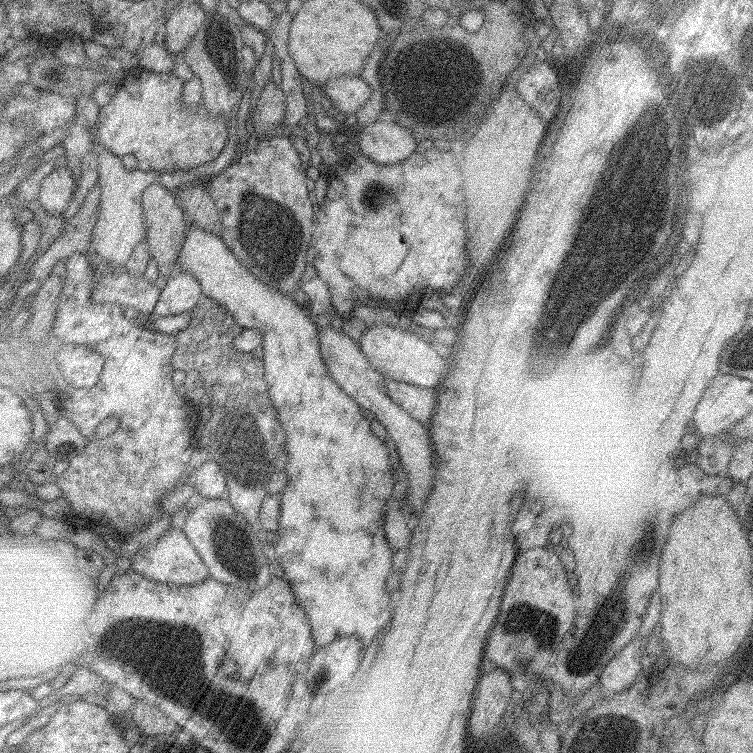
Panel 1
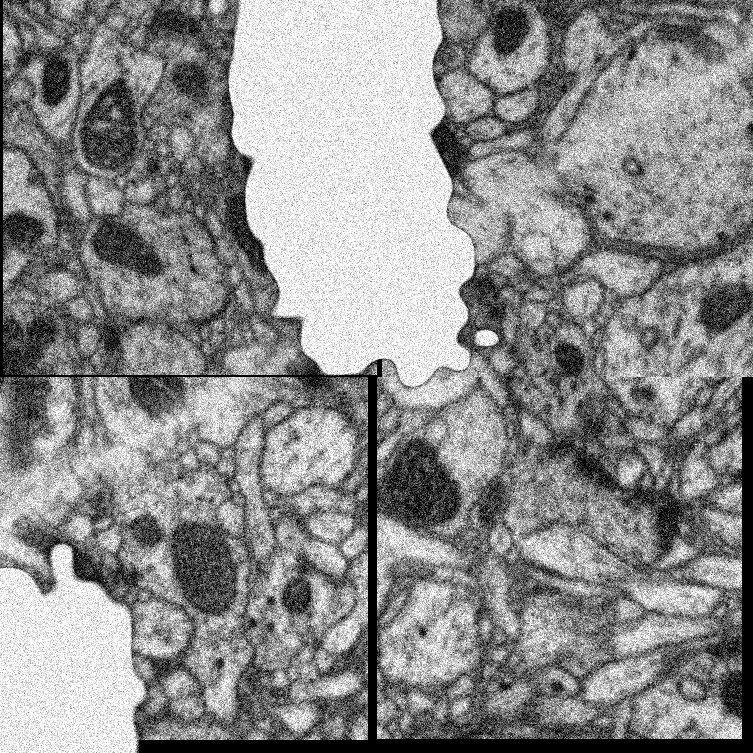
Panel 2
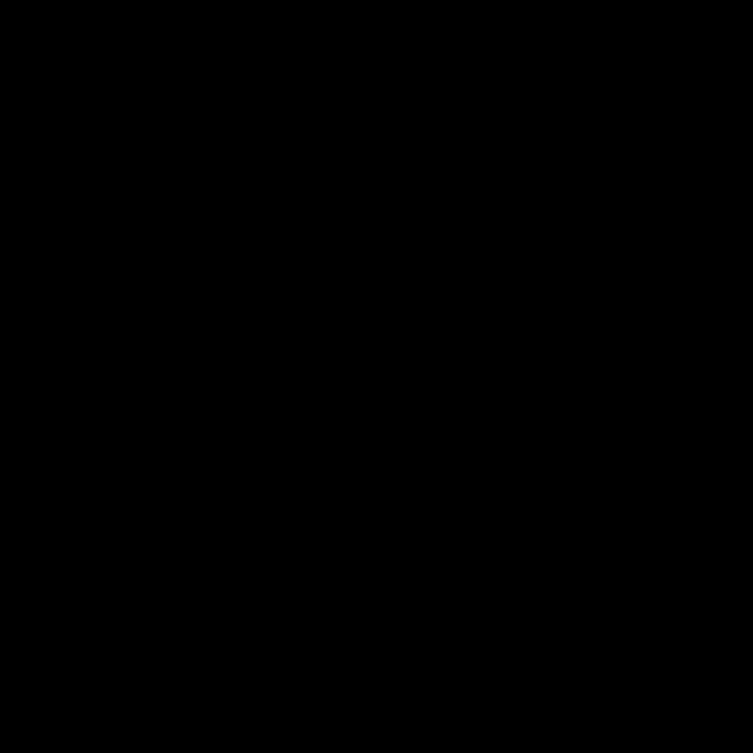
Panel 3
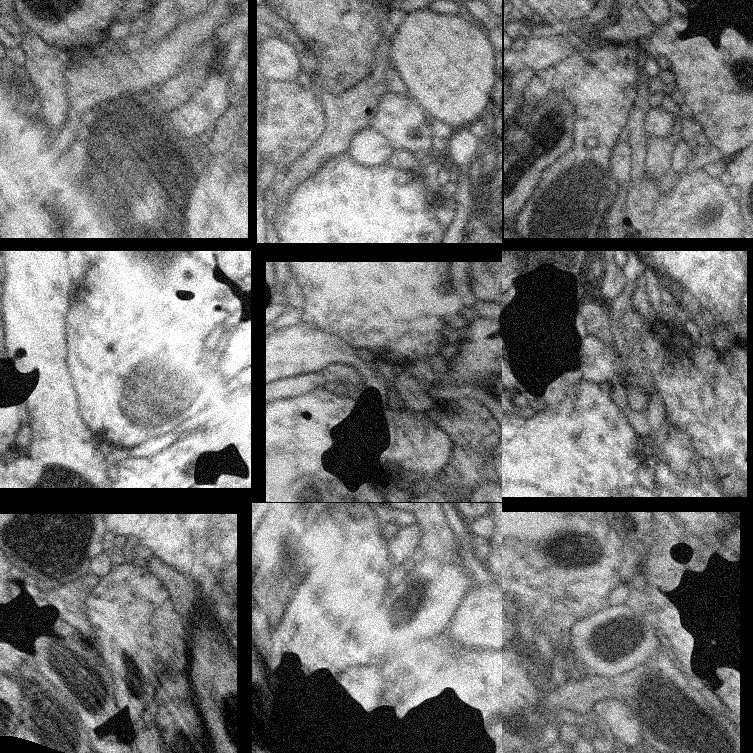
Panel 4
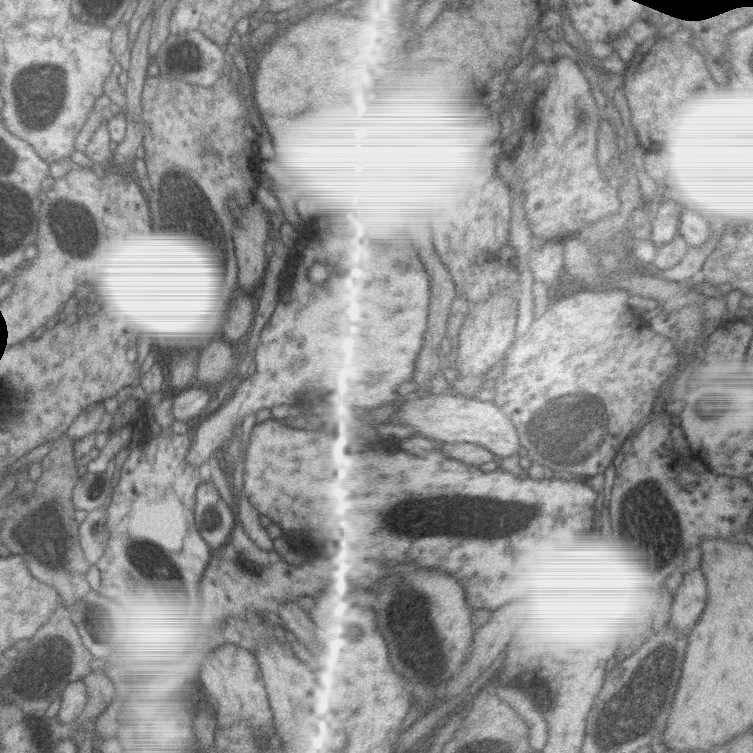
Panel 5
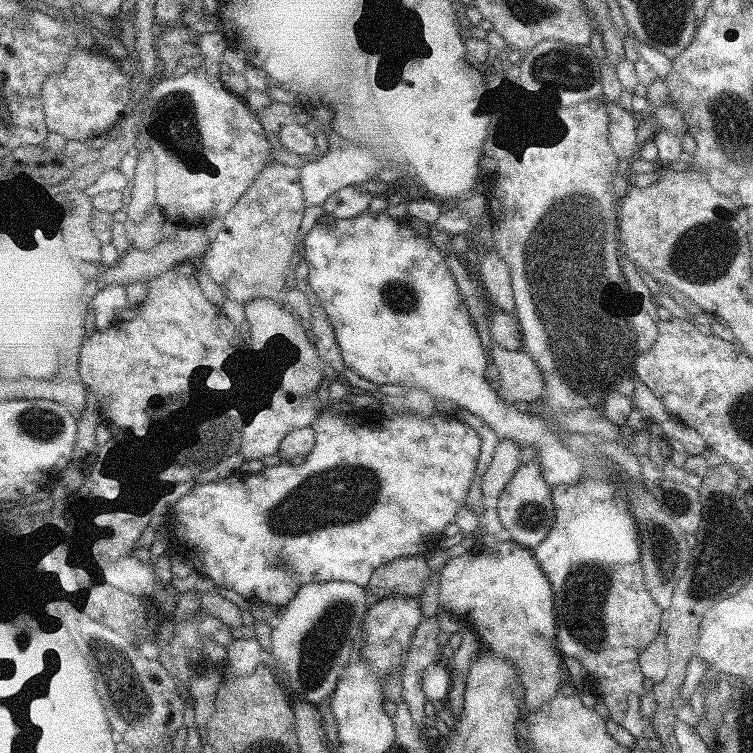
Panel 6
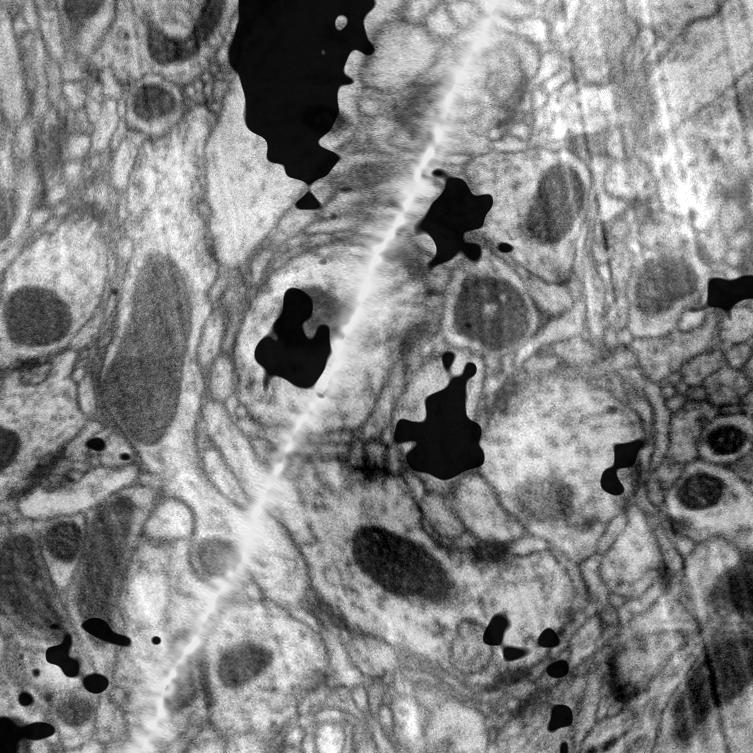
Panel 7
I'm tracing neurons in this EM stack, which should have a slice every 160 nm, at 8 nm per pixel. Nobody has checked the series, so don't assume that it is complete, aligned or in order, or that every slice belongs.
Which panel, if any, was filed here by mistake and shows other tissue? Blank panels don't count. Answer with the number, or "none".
2

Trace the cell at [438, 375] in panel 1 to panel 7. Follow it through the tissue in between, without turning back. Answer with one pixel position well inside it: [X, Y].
[475, 505]

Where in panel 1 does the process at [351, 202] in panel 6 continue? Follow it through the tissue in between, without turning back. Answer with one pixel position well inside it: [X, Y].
[385, 143]

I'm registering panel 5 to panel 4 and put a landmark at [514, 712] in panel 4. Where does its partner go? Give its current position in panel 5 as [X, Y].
[179, 721]

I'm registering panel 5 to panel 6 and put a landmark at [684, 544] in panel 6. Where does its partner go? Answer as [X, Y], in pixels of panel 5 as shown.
[85, 530]

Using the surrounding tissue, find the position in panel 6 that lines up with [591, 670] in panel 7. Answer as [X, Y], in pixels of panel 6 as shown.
[165, 607]

